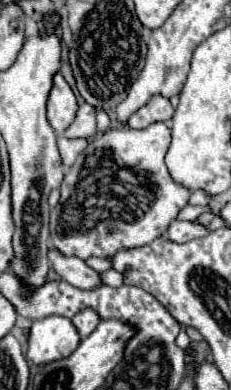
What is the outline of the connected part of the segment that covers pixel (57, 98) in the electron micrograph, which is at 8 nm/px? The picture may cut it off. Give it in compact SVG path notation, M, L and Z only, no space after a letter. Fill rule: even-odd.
M56 72L52 78L52 90L48 94L46 110L48 110L48 122L58 134L64 132L76 116L76 110L78 110L76 96L60 72Z

